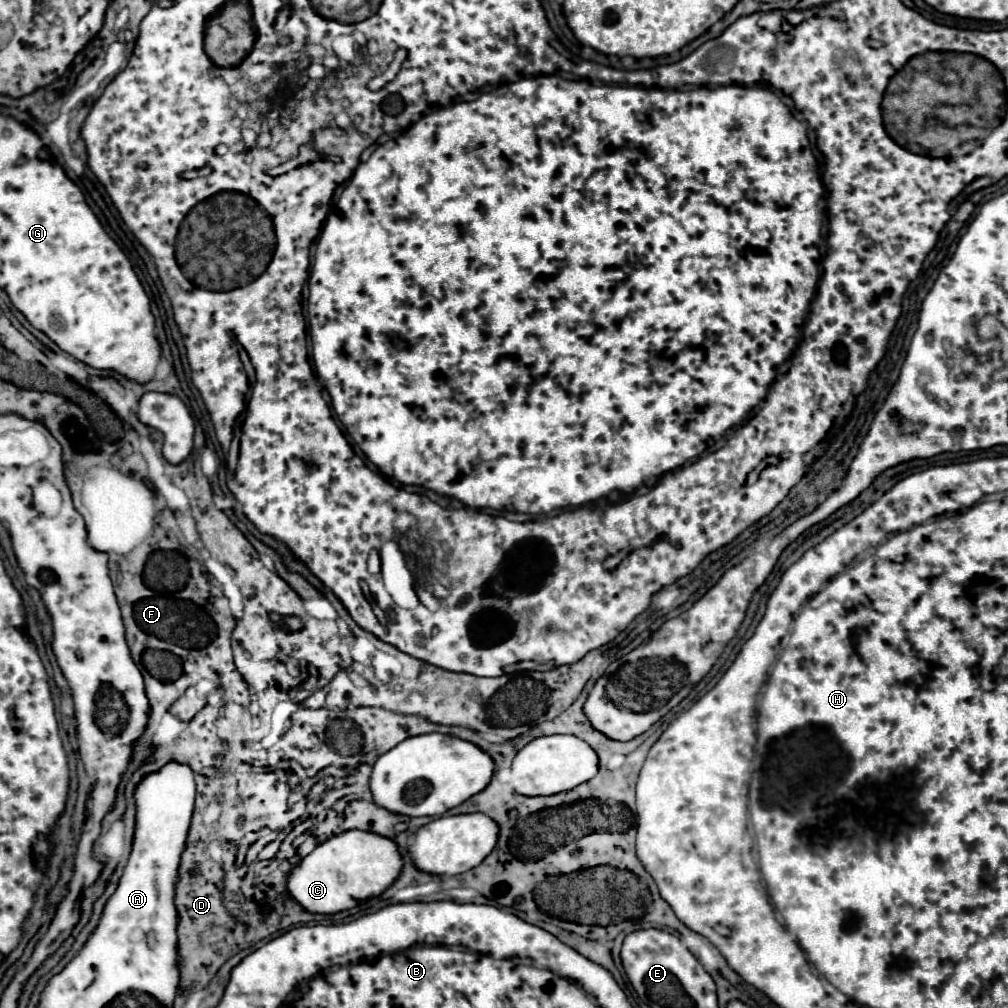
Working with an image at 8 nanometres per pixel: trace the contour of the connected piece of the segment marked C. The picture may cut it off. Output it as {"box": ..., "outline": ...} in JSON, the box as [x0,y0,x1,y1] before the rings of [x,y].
{"box":[286,831,402,913],"outline":[[[344,831],[316,845],[286,877],[286,893],[308,913],[340,913],[358,901],[378,897],[400,875],[402,857],[394,841],[366,831]]]}

